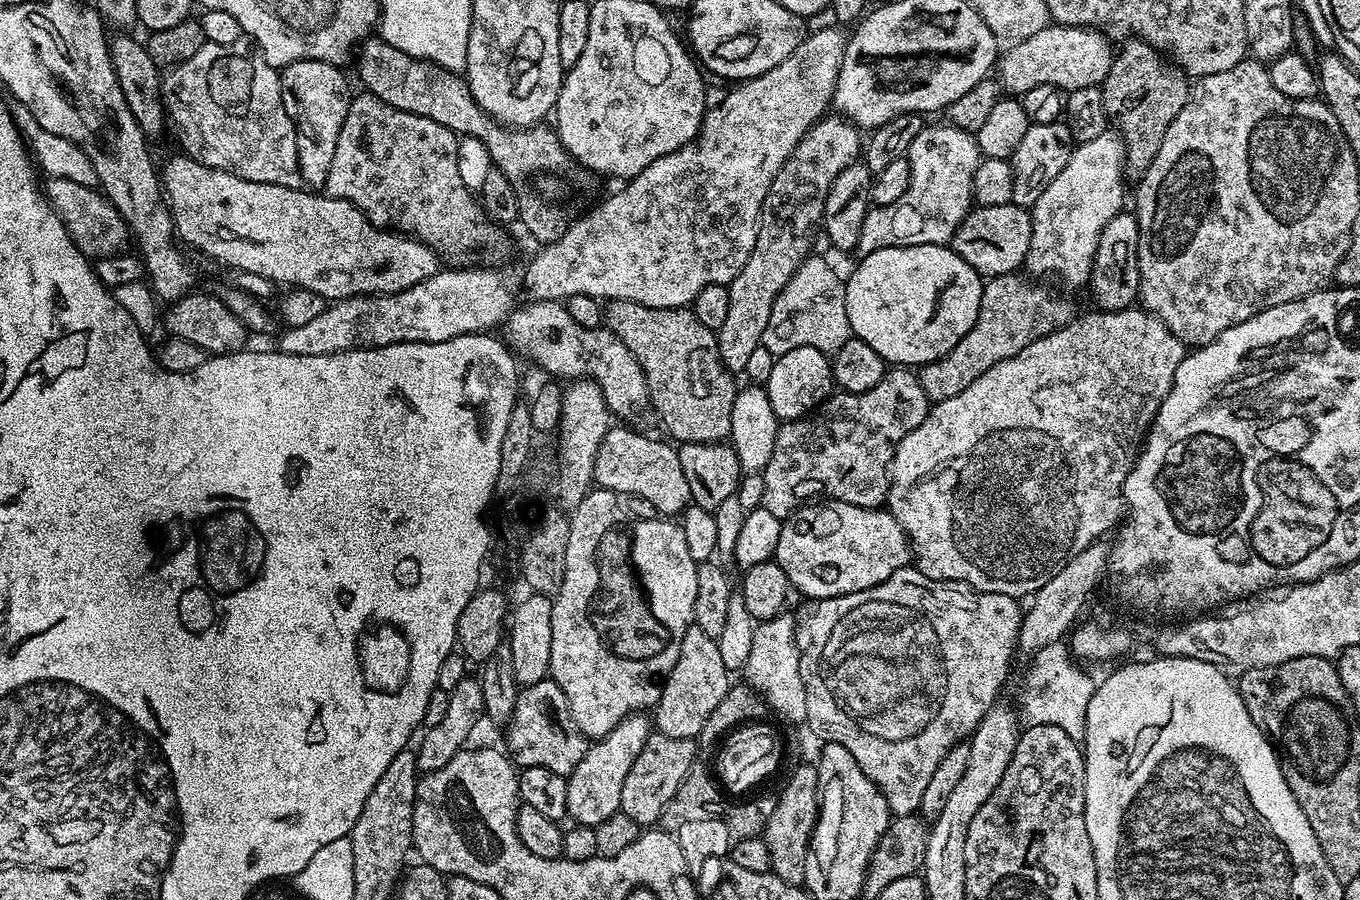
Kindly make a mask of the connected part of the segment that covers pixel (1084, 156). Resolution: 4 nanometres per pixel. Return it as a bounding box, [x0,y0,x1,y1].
[1024,130,1125,288]

